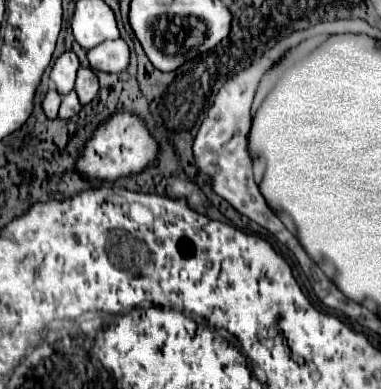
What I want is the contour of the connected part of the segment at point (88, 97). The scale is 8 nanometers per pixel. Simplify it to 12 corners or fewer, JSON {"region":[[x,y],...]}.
{"region":[[79,68],[75,92],[87,104],[99,92],[91,68]]}

